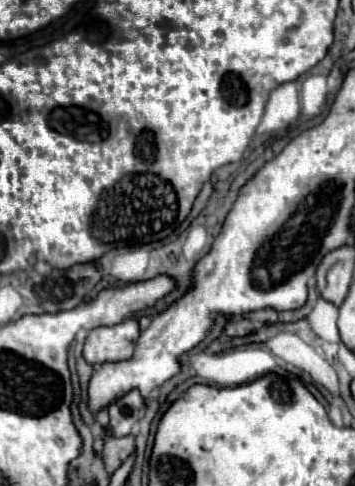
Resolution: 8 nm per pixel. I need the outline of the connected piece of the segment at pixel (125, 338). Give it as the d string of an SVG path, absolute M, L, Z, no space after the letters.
M126 318L116 326L94 328L84 342L84 360L92 366L128 360L134 354L138 336L140 326L136 318Z

